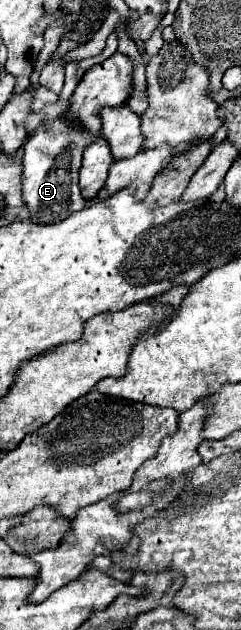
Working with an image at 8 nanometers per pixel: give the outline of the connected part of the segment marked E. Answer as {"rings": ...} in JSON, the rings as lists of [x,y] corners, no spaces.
{"rings":[[[59,99],[47,103],[39,111],[41,125],[31,133],[23,147],[23,201],[31,211],[31,221],[41,225],[61,221],[87,205],[77,181],[83,151],[95,141],[95,133],[85,129],[77,119],[65,119],[69,111],[69,101]]]}

